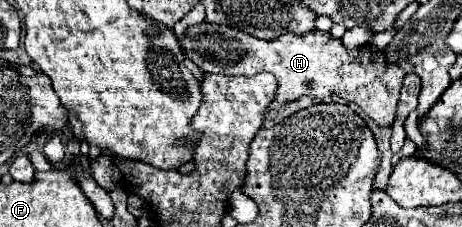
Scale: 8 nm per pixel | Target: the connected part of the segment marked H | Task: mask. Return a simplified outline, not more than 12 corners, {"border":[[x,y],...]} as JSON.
{"border":[[200,22],[180,48],[210,74],[270,72],[268,110],[338,96],[392,126],[404,70],[326,32],[254,38]]}

